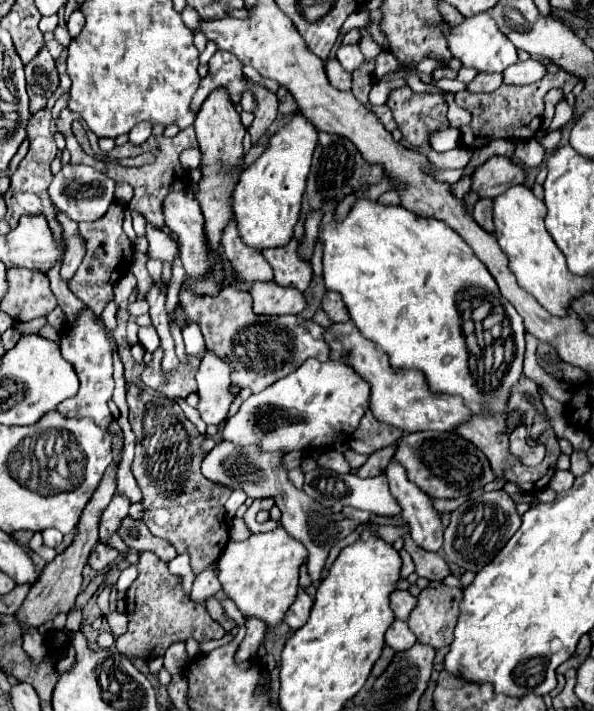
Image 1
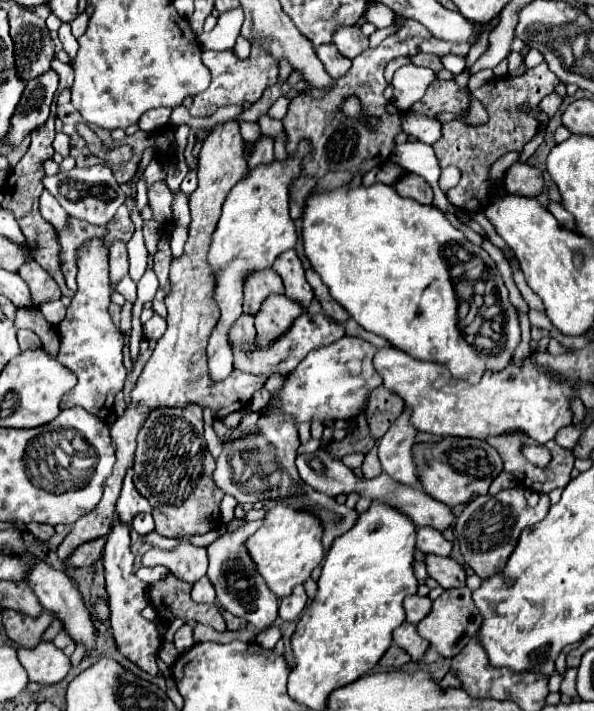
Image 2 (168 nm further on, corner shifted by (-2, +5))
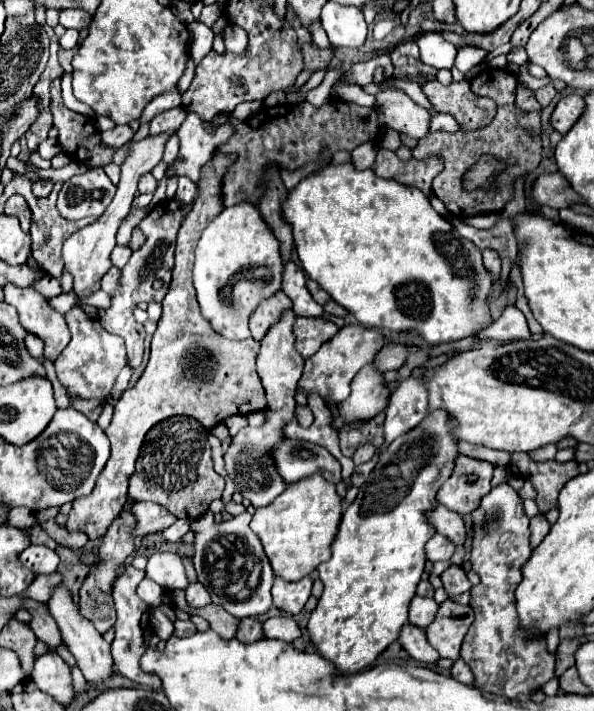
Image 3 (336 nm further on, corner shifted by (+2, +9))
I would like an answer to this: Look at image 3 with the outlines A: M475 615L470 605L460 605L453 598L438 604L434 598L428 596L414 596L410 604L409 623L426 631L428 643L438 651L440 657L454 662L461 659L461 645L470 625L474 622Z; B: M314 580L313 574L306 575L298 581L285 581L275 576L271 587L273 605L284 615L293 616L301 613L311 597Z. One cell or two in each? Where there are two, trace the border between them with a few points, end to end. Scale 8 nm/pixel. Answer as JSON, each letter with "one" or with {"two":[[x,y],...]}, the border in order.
{"A":{"two":[[439,604],[433,620],[424,629]]},"B":"one"}

